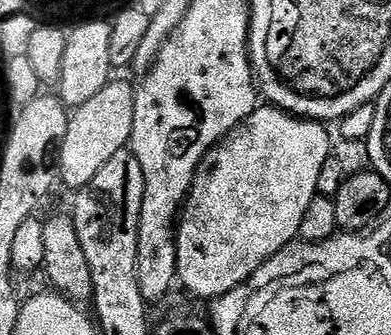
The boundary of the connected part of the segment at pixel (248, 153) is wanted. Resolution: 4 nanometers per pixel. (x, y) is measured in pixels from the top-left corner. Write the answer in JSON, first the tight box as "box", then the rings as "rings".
{"box":[176,104,334,299],"rings":[[[261,104],[237,129],[219,141],[196,168],[192,190],[176,227],[179,284],[196,297],[215,299],[246,283],[278,251],[300,235],[302,219],[316,198],[322,163],[334,153],[334,137],[319,121],[297,117],[276,105]]]}

